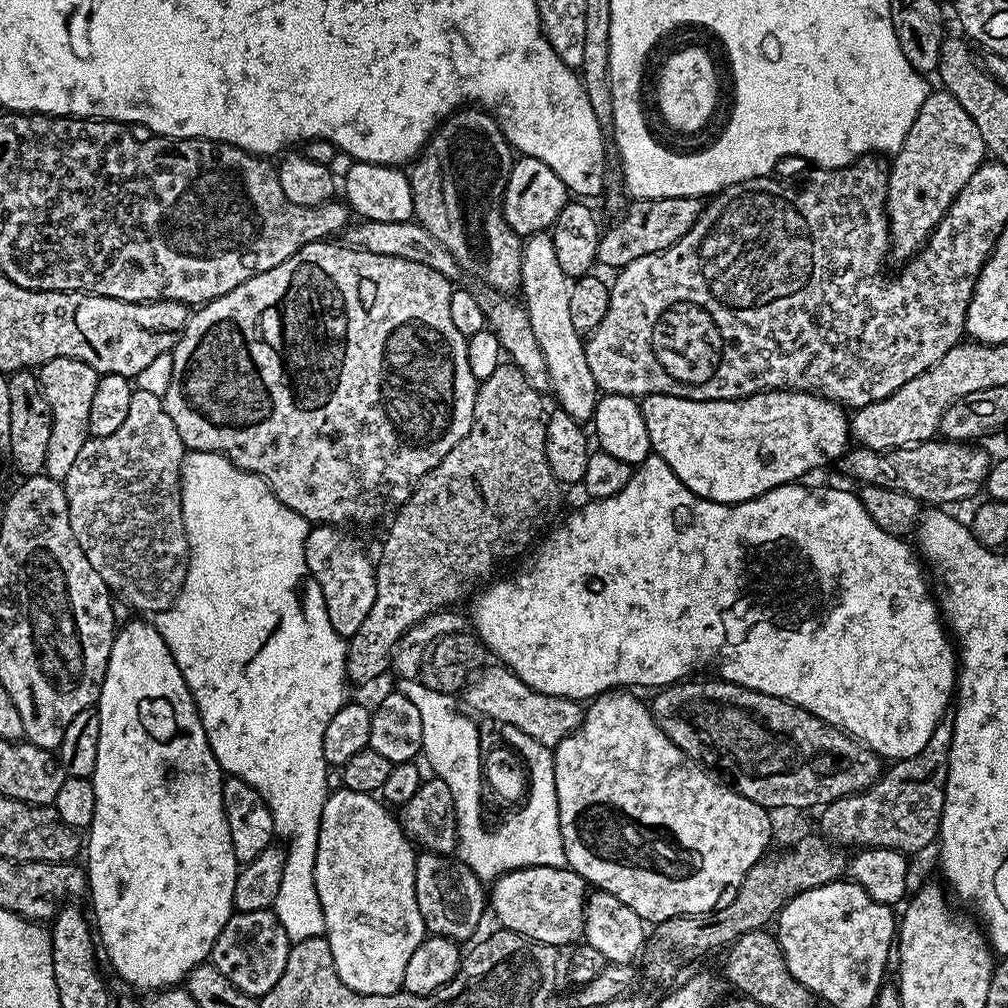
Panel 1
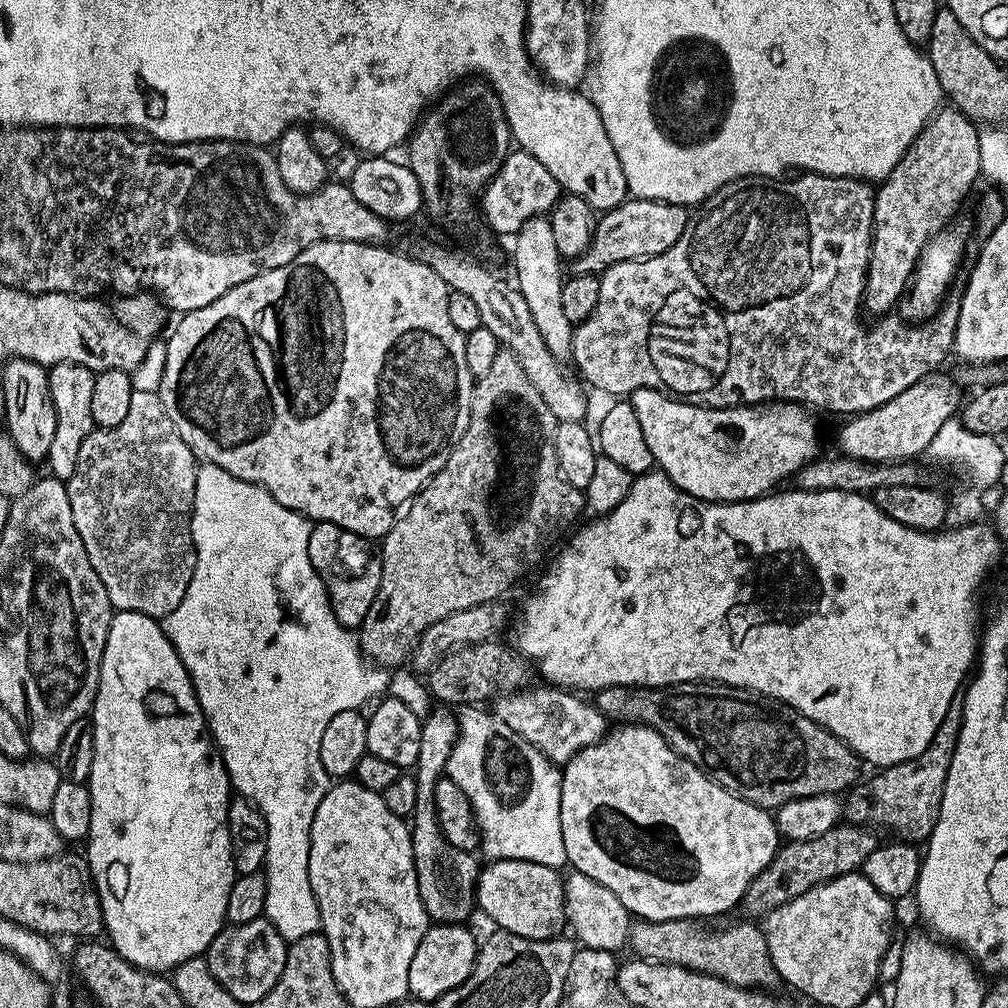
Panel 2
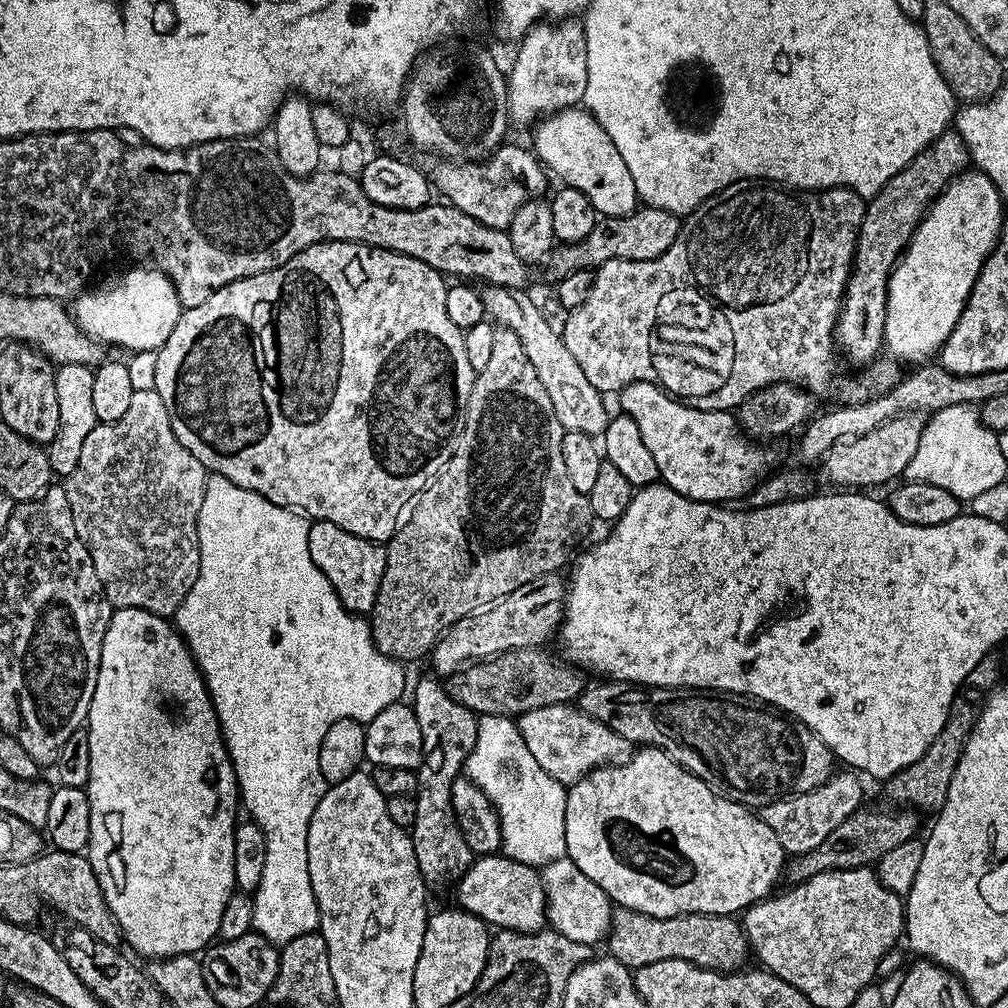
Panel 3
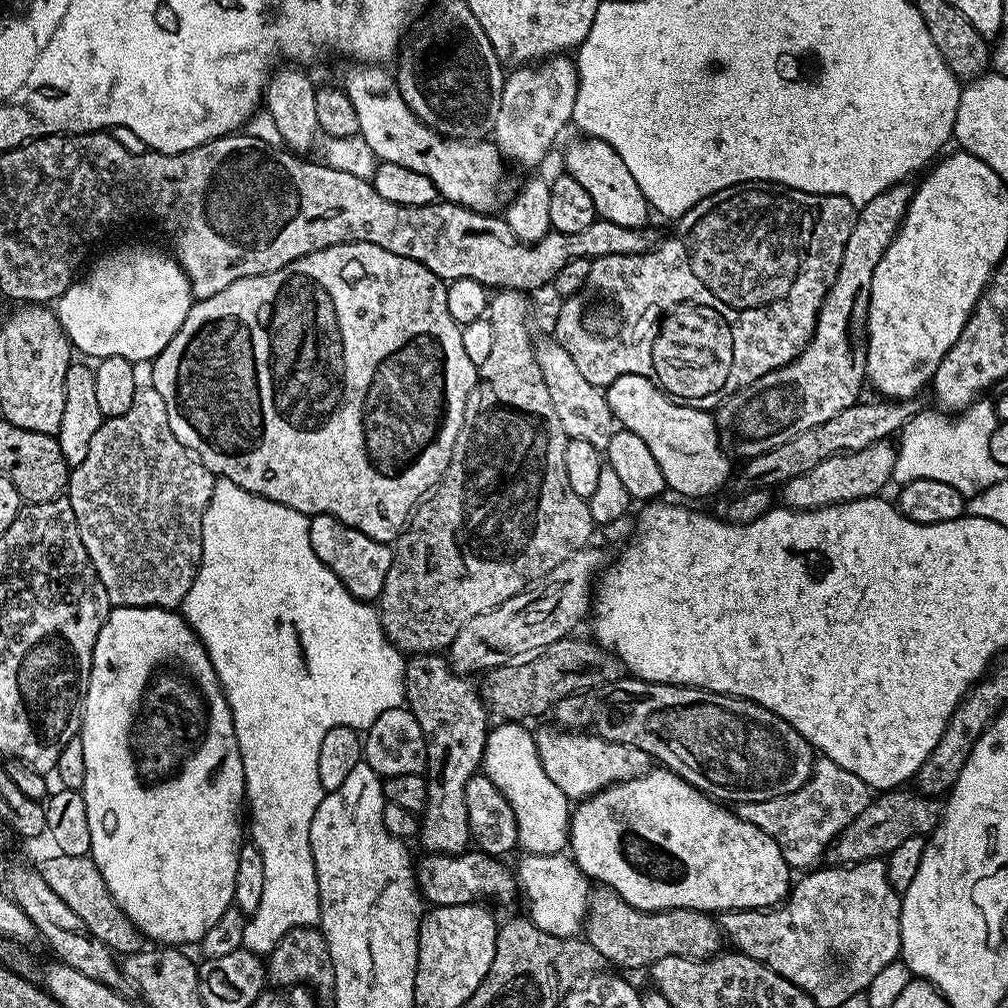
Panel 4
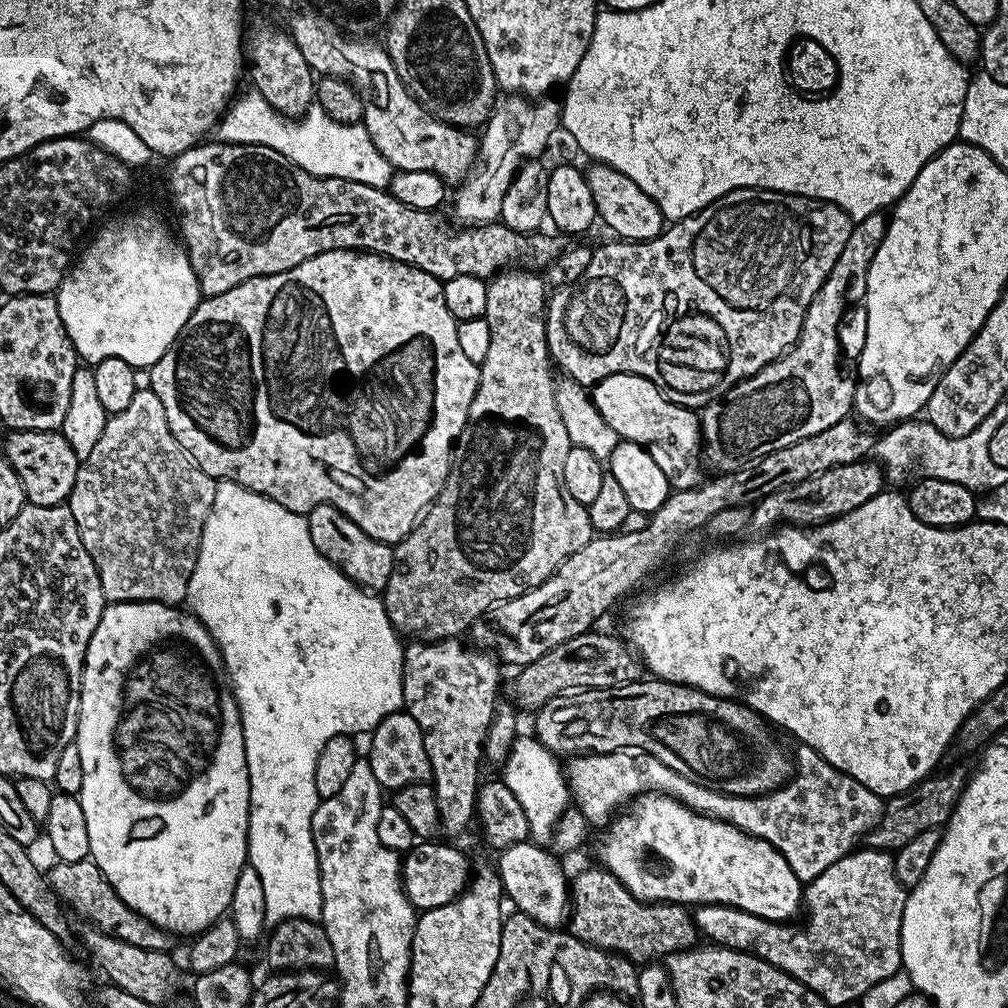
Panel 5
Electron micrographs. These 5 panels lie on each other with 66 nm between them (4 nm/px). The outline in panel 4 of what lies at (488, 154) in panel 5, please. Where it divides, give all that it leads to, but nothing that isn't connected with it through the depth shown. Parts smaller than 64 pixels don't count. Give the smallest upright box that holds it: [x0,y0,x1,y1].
[491,54,577,164]

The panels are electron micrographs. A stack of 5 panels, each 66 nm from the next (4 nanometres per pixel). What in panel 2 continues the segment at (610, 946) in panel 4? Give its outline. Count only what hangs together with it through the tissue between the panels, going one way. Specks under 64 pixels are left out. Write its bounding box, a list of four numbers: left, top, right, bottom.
[627,918,781,990]

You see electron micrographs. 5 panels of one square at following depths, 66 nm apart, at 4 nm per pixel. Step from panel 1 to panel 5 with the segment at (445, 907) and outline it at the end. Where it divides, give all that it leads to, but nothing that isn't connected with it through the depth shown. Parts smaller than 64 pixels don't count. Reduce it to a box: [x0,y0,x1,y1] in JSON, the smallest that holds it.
[402,638,501,836]

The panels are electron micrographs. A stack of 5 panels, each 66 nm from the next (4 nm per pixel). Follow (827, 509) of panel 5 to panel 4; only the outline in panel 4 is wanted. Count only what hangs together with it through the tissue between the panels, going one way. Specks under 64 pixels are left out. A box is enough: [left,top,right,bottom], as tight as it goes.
[782,440,896,508]

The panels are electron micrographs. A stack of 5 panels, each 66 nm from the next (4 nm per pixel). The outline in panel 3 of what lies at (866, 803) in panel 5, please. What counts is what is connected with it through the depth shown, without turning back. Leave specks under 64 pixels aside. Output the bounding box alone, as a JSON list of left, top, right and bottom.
[516,703,864,856]

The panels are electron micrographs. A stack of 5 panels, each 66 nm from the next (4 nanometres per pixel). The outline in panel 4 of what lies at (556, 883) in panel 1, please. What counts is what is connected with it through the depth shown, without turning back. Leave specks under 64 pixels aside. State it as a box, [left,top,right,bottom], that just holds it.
[414,850,517,905]

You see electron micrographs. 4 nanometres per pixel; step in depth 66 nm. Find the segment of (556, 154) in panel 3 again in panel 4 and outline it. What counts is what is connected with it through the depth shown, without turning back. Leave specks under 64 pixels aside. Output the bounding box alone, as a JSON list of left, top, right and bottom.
[563,138,650,228]

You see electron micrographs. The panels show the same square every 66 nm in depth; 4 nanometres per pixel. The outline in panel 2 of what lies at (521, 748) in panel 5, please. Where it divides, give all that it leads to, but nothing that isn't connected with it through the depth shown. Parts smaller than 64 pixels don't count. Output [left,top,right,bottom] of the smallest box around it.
[446,706,568,866]

